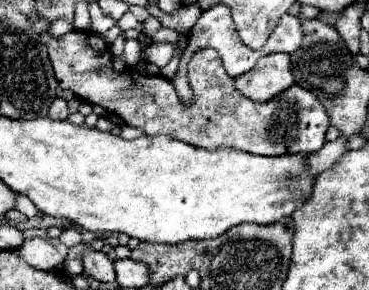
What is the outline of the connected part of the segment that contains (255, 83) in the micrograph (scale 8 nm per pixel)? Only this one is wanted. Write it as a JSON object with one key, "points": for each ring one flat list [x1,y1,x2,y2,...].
{"points":[[273,54,261,58,249,74,235,78,235,88,253,102,269,102,293,82,289,54]]}

